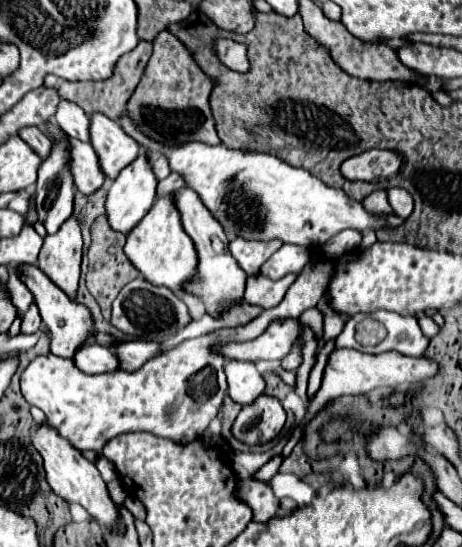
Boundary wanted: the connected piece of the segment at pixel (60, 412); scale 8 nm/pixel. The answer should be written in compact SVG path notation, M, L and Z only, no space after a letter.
M329 259L307 263L297 281L285 293L283 301L277 307L261 313L249 325L241 329L221 329L199 339L183 341L171 351L155 355L133 373L117 369L111 373L85 375L73 365L71 359L61 359L53 353L35 357L21 373L21 393L25 401L39 407L45 413L49 425L59 429L59 433L67 437L79 451L101 451L113 437L129 431L147 431L183 445L191 443L201 437L211 419L217 417L227 395L227 381L223 373L225 359L215 355L211 349L215 345L259 337L269 327L269 319L297 319L303 311L319 303L327 291L331 275L333 265Z

